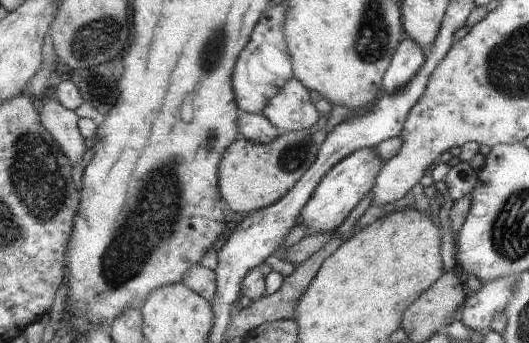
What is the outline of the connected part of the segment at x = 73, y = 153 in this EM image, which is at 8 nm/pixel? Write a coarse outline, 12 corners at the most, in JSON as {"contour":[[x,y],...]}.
{"contour":[[52,93],[39,103],[42,123],[73,165],[89,147],[80,117]]}

